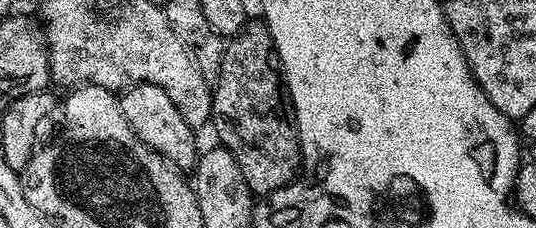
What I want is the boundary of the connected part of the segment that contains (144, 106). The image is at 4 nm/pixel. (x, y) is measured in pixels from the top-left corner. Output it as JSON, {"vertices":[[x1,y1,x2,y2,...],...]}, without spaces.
{"vertices":[[134,84,120,93,119,103,125,115,131,118,131,132,138,136,146,149,157,153,158,157,168,160,178,170,196,169,199,147,198,133,185,121,183,114,171,102,167,90,154,84]]}

